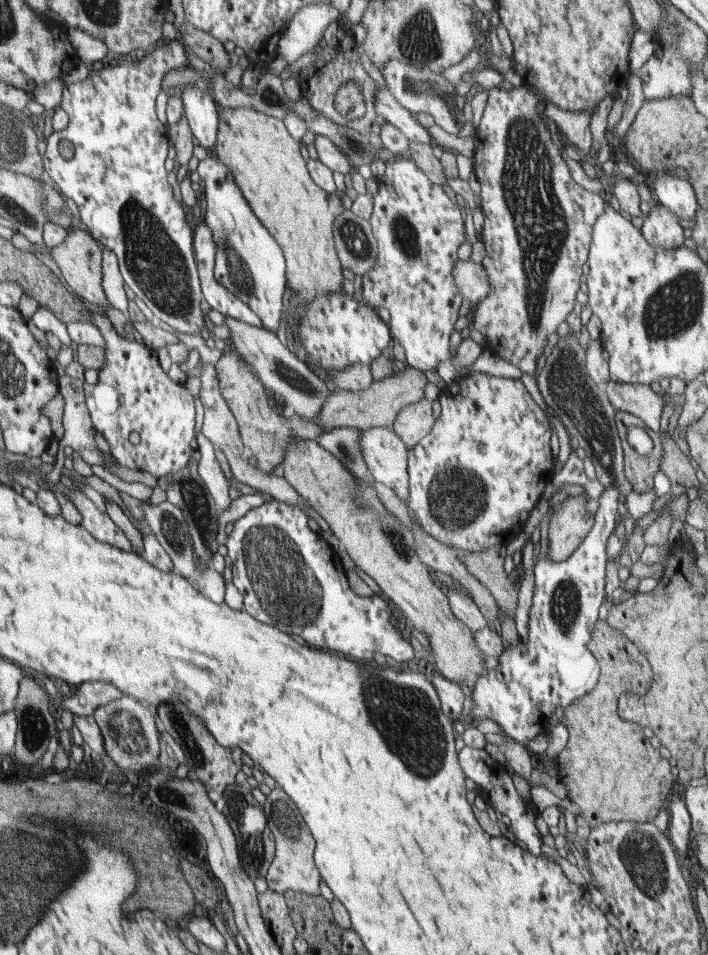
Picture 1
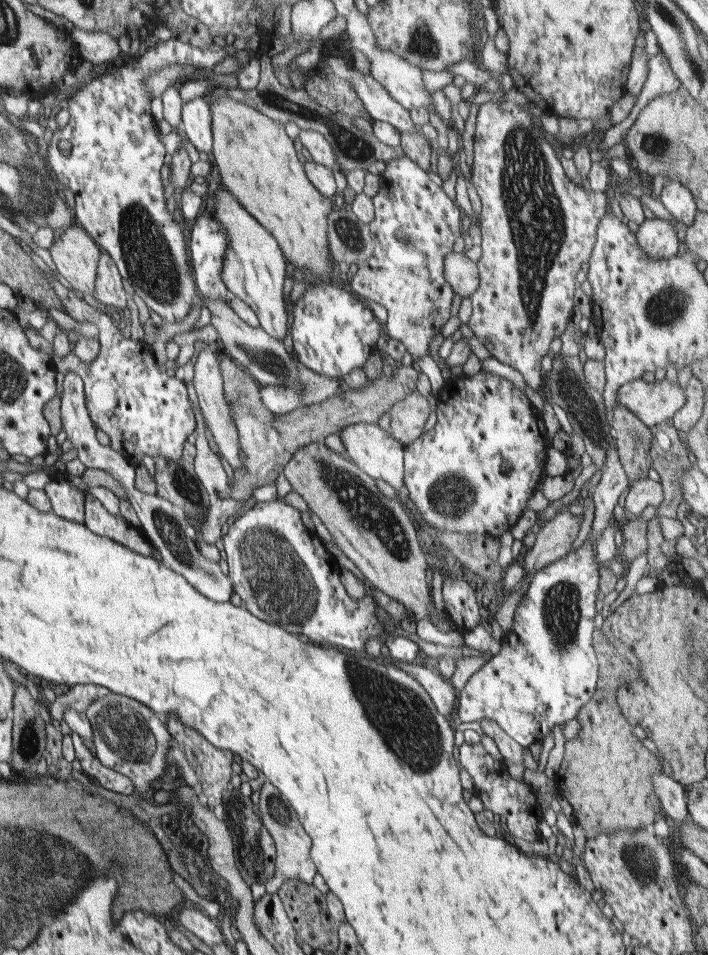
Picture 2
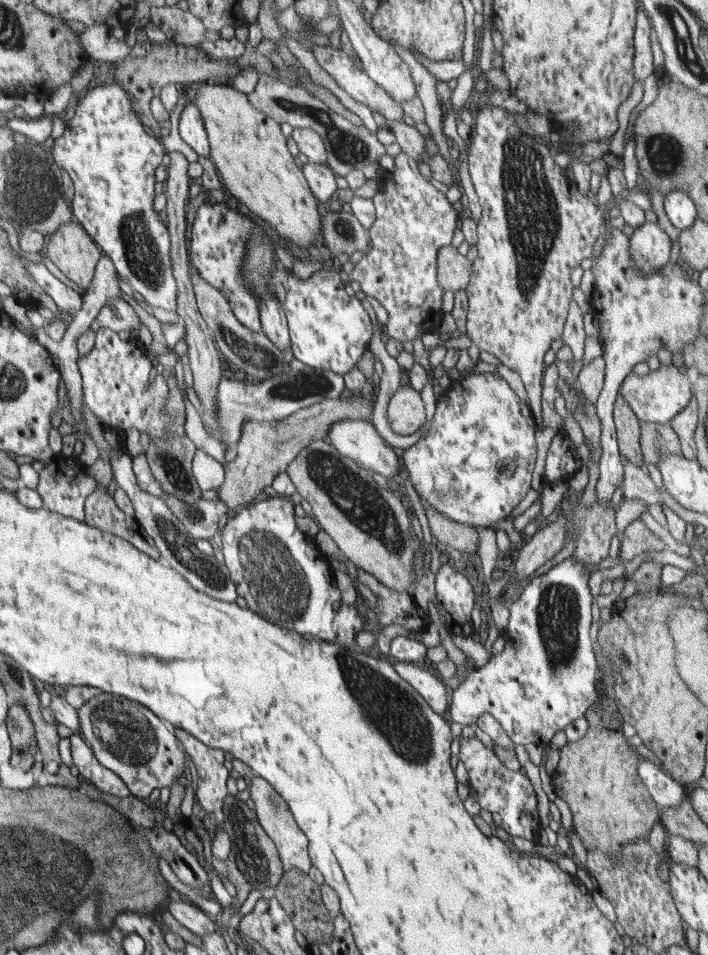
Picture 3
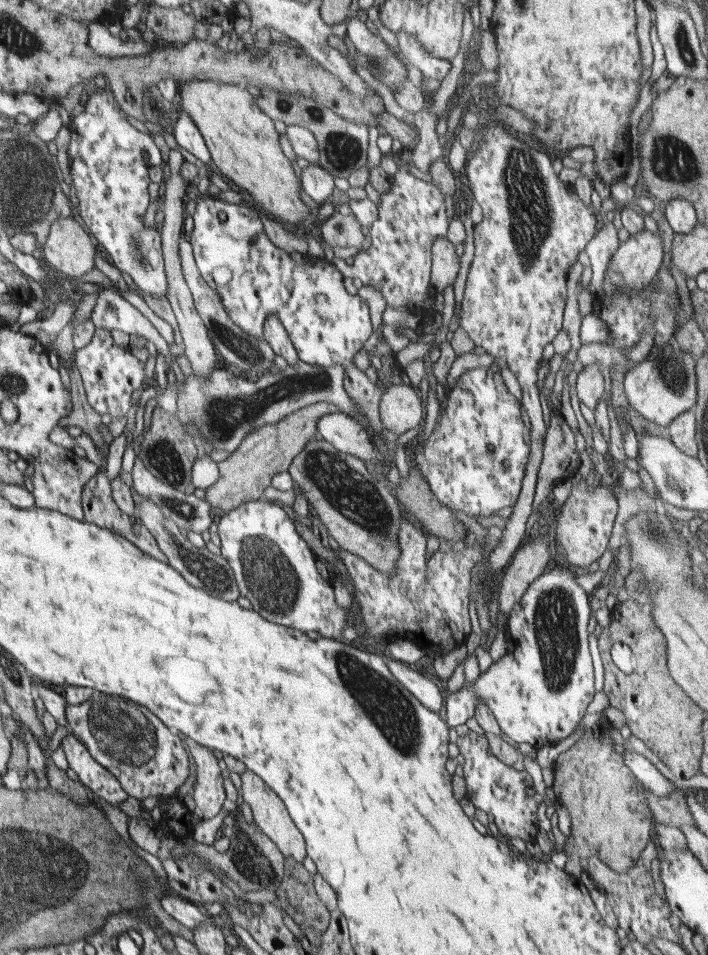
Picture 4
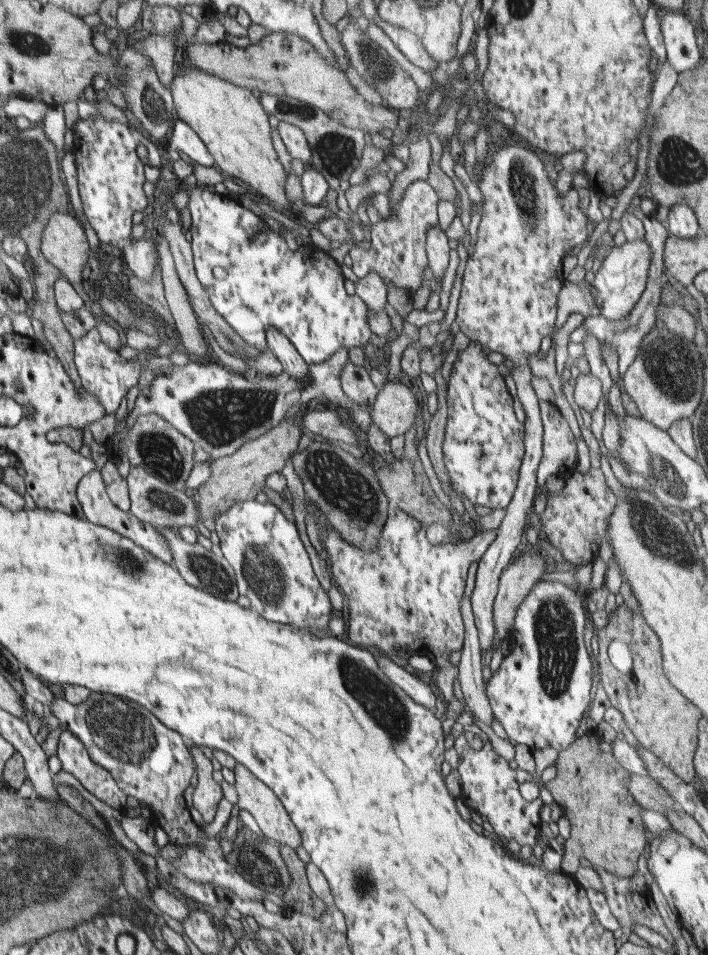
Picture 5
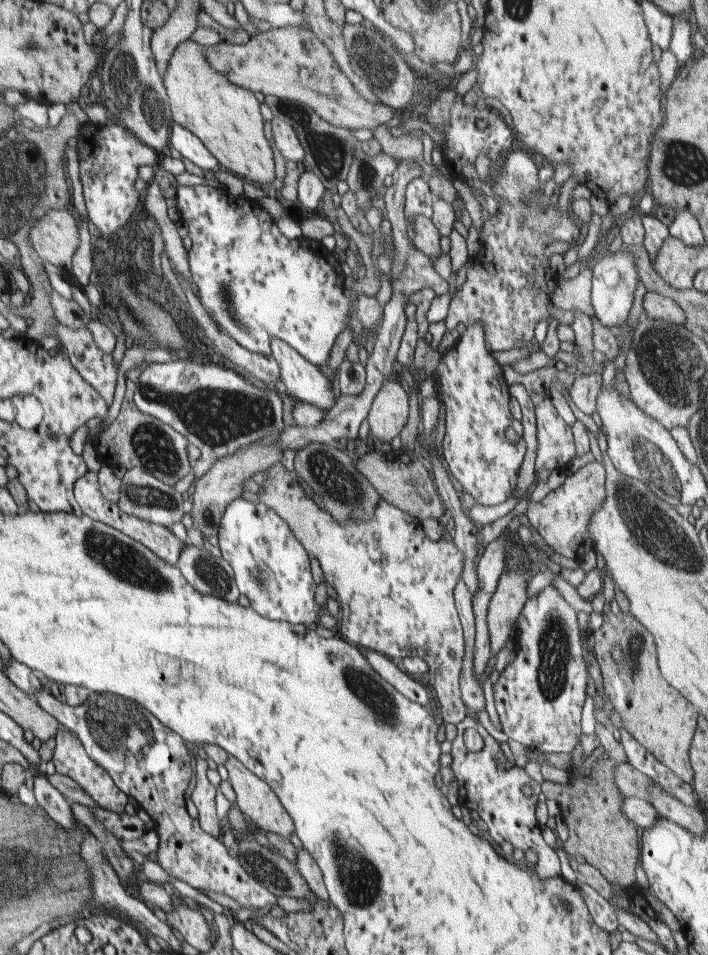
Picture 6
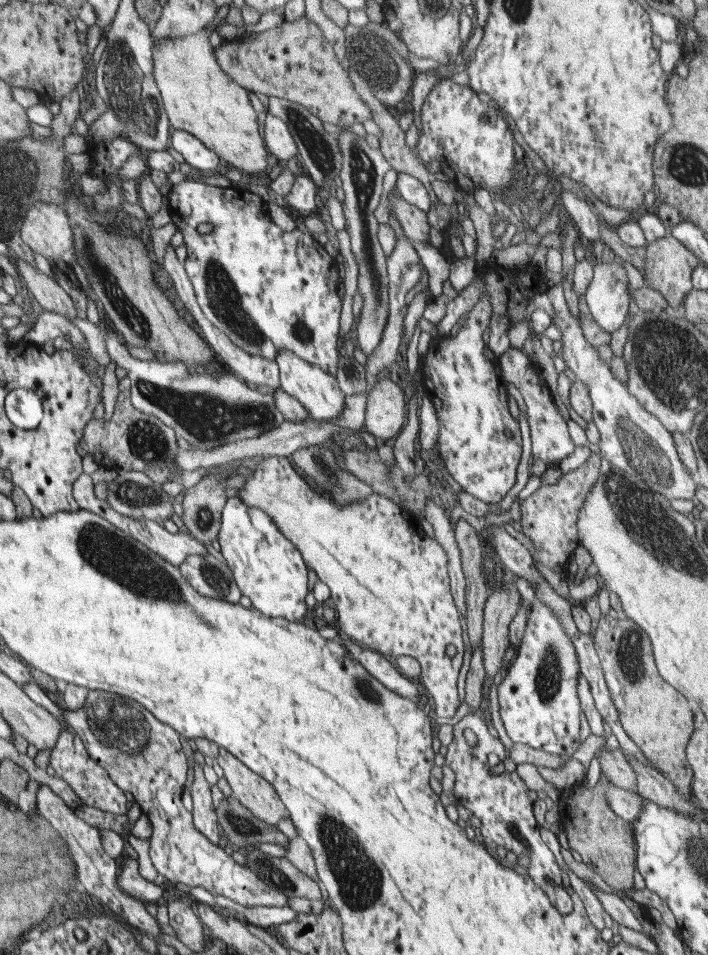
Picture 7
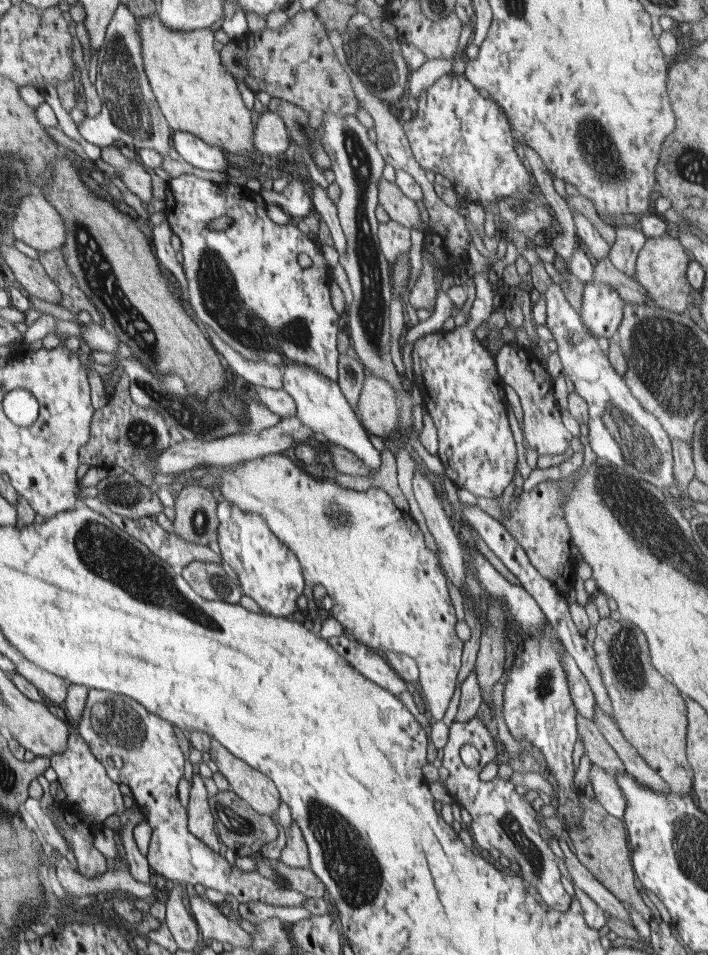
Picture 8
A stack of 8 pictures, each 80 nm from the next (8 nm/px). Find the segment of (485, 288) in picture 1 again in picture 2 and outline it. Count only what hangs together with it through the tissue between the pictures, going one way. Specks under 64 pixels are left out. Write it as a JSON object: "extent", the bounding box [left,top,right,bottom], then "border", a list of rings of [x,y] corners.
{"extent":[444,251,480,297],"border":[[[452,251],[444,259],[444,274],[448,284],[462,297],[473,296],[480,286],[480,273],[477,263],[464,253]]]}

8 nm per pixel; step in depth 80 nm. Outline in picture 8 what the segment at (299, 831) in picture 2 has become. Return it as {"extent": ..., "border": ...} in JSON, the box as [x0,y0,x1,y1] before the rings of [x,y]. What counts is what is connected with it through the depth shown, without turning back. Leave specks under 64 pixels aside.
{"extent":[211,738,280,817],"border":[[[211,738],[211,760],[229,782],[230,790],[246,801],[256,812],[271,817],[280,808],[277,786],[265,774],[252,768]]]}

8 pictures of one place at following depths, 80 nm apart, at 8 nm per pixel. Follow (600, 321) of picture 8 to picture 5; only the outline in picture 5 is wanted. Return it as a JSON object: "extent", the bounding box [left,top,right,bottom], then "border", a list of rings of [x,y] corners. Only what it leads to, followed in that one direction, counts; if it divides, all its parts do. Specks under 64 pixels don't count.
{"extent":[593,239,652,321],"border":[[[645,239],[627,241],[622,246],[613,247],[593,281],[597,290],[595,303],[603,317],[611,321],[620,320],[636,308],[641,294],[647,287],[651,262],[652,251]]]}

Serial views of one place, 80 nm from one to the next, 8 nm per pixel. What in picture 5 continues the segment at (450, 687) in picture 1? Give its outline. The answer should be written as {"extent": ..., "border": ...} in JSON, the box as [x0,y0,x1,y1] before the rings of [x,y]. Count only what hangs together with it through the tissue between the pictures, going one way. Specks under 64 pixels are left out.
{"extent":[377,656,436,709],"border":[[[389,656],[378,657],[377,665],[394,684],[402,688],[408,696],[411,696],[414,702],[421,704],[426,709],[435,709],[436,694],[428,683],[423,682],[414,674],[406,671],[404,667],[394,663]]]}

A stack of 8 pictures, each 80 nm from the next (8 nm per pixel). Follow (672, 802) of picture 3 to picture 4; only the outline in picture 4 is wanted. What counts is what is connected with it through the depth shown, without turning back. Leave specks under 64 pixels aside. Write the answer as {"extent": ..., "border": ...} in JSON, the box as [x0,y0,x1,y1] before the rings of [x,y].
{"extent":[623,750,675,796],"border":[[[627,750],[623,757],[638,781],[656,796],[670,796],[675,790],[670,780],[664,777],[658,768],[642,754],[634,750]]]}

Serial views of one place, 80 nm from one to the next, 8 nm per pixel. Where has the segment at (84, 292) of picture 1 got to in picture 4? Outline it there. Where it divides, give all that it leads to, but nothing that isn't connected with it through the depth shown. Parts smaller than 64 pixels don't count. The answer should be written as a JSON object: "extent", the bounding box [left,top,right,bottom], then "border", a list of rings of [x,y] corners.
{"extent":[43,216,100,278],"border":[[[72,216],[51,224],[43,258],[53,268],[72,278],[80,278],[95,268],[94,256],[100,250],[92,237]]]}

